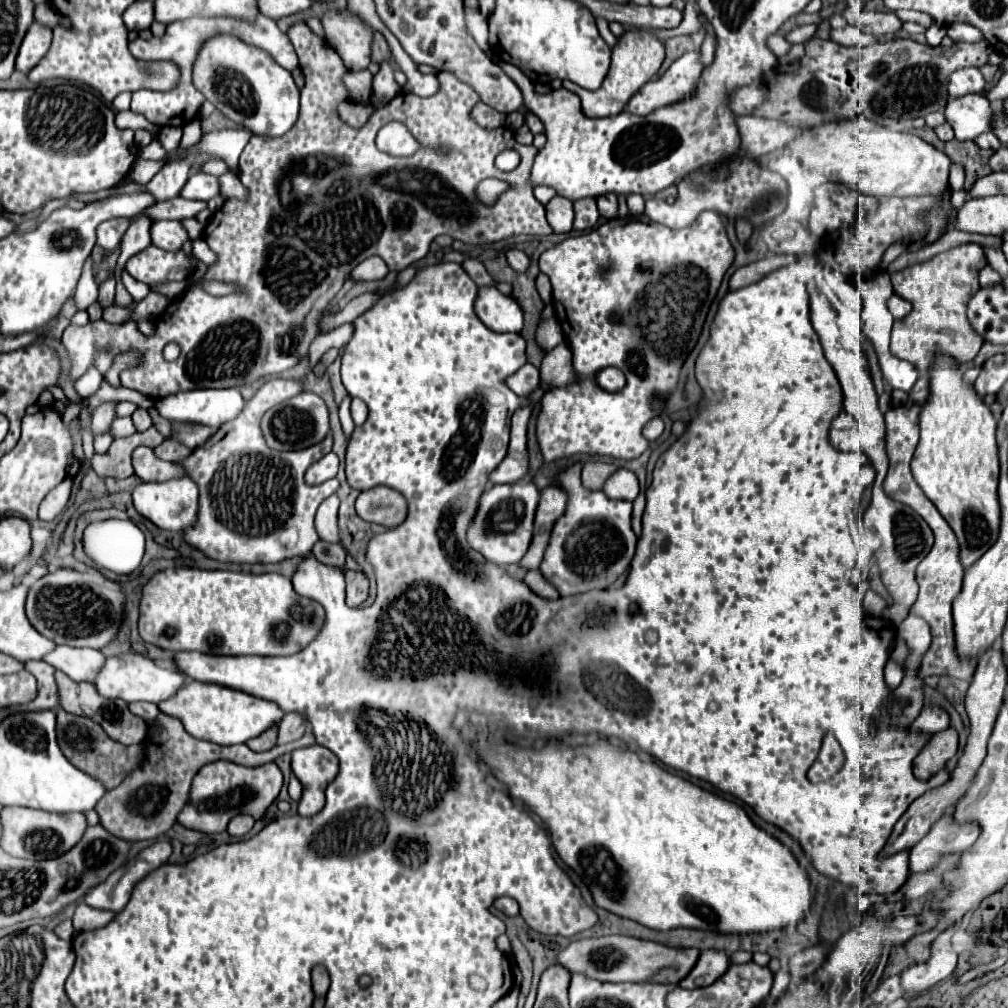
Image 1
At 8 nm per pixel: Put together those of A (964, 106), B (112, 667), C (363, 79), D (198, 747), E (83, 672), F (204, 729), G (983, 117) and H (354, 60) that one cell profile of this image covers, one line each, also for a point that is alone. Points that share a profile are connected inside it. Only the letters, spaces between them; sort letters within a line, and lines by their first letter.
A G
B
C
D
E
F
H

